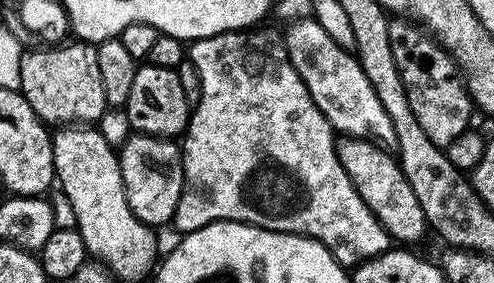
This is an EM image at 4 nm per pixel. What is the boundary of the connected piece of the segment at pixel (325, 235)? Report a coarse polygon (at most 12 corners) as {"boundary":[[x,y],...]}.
{"boundary":[[283,35],[197,39],[173,229],[391,249]]}

